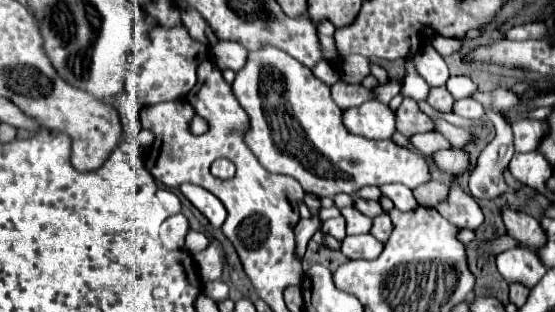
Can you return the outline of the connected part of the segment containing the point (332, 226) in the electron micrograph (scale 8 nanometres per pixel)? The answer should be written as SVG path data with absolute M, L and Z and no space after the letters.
M343 217L327 219L327 221L321 225L321 231L337 237L339 241L343 241L343 237L345 237L345 221L343 221Z

